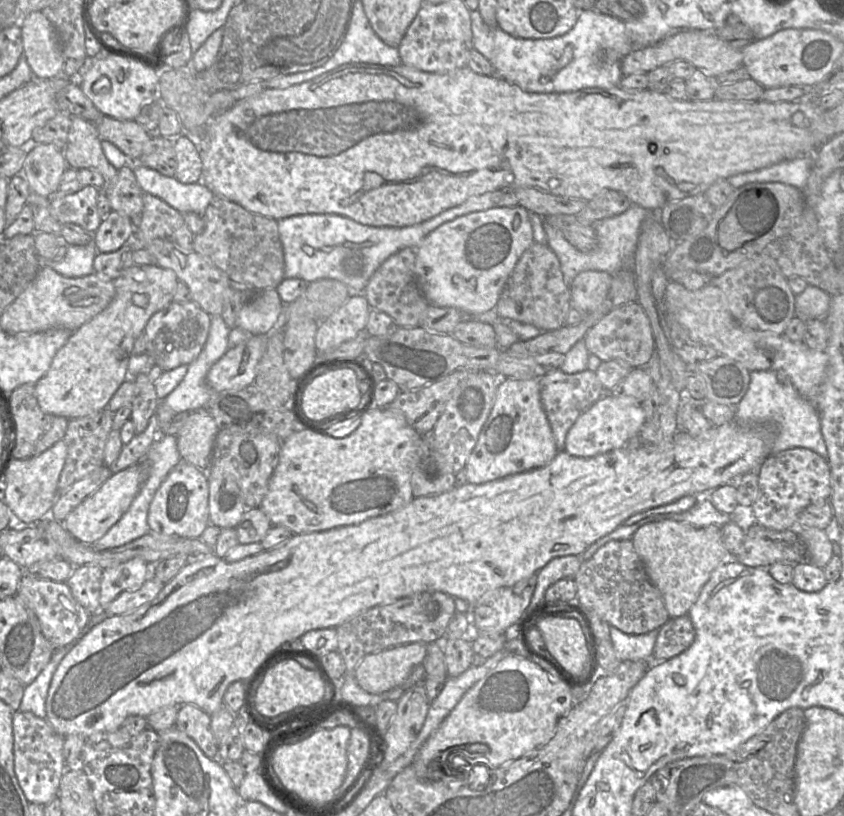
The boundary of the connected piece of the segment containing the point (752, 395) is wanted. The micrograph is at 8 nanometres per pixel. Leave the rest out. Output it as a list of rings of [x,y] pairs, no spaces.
[[[773,370],[750,372],[749,387],[743,399],[737,404],[733,423],[742,428],[771,430],[774,433],[771,454],[795,447],[805,447],[825,459],[828,458],[817,408],[802,397],[792,384],[780,382]]]

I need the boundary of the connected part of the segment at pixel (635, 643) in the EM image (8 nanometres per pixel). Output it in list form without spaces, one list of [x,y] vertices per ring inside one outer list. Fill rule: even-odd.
[[[610,626],[610,640],[619,661],[645,660],[654,663],[653,649],[659,629],[645,634],[627,634]]]

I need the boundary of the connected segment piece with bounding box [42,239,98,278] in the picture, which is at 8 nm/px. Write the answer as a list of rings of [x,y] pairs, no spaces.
[[[94,240],[83,246],[68,245],[61,262],[42,261],[57,273],[70,278],[78,278],[94,273],[94,259],[98,251]]]

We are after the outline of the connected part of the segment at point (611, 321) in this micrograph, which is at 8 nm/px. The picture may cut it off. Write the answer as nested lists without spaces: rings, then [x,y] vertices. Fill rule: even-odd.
[[[638,302],[617,307],[602,317],[583,338],[589,354],[596,355],[602,362],[616,360],[631,368],[646,366],[655,354],[655,340],[649,318]]]

